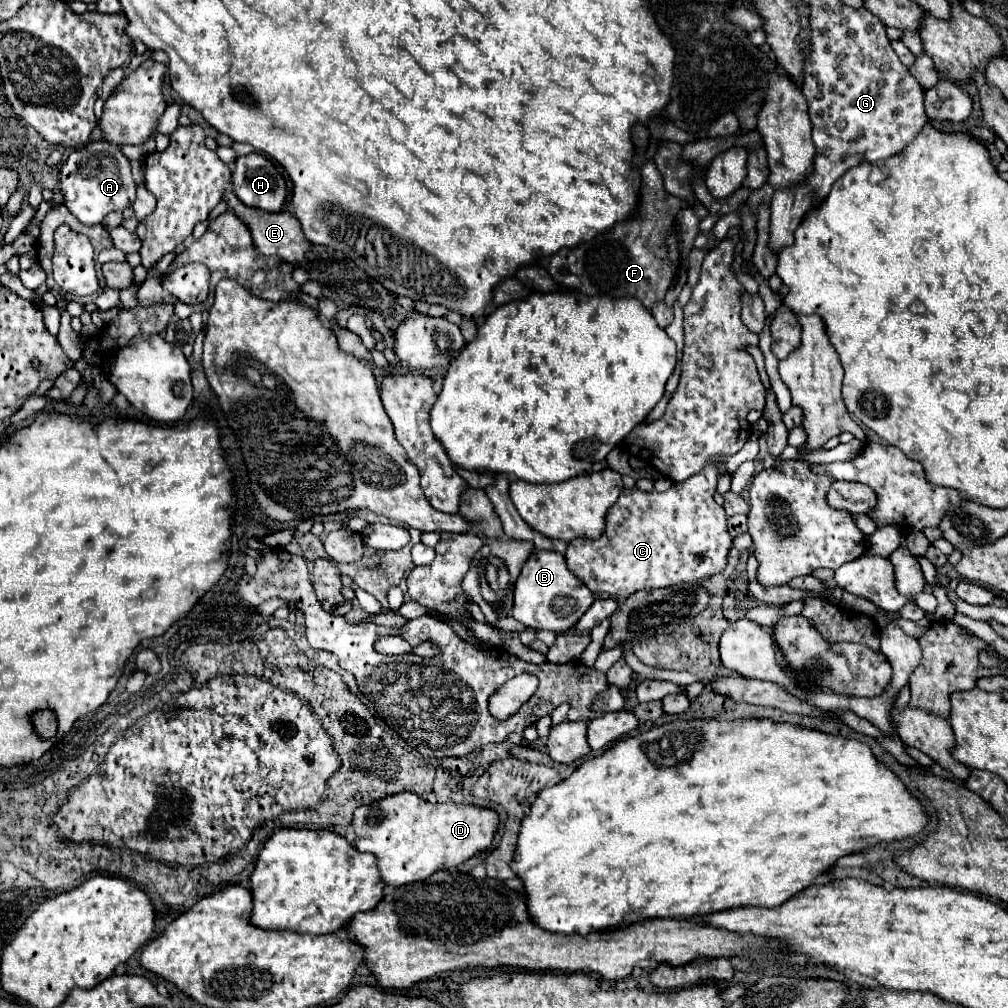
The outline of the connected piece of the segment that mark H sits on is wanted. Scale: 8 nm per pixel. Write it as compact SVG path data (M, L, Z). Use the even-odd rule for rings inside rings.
M259 152L237 156L231 180L233 192L245 206L279 212L285 204L287 186L279 168Z

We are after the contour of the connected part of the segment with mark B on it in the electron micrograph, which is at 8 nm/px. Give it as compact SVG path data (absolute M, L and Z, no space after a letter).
M535 550L521 568L521 574L513 590L513 612L511 616L533 630L551 630L563 634L577 624L577 620L593 604L593 594L569 572L563 554L553 550Z

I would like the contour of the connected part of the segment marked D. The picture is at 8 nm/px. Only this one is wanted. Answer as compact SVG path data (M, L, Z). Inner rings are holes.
M413 792L385 796L353 812L357 852L369 852L377 860L383 884L403 886L429 878L433 872L463 864L489 848L497 830L497 814L479 806L429 804Z

